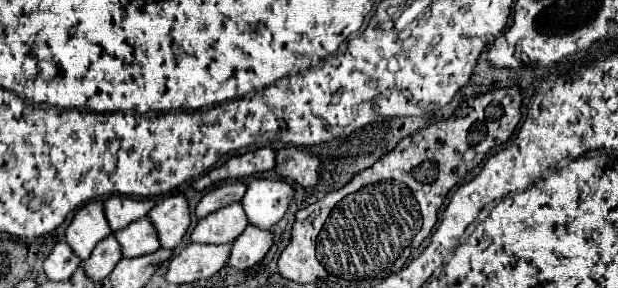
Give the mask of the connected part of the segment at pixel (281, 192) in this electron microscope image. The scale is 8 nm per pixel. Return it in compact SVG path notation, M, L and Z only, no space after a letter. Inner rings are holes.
M254 179L248 183L240 203L250 225L270 229L284 217L292 197L294 189L282 179Z

